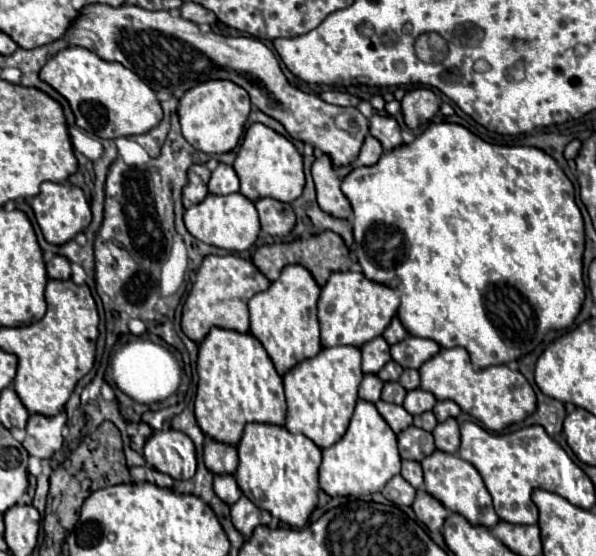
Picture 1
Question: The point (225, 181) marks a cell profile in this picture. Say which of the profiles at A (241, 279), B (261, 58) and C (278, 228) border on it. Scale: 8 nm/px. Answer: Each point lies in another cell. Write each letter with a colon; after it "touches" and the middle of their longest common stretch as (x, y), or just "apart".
A: apart
B: apart
C: apart

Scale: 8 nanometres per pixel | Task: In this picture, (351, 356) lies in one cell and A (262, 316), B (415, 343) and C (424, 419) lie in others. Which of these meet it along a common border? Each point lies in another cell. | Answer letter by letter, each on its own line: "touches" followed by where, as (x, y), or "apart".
A: touches (302, 359)
B: apart
C: apart

